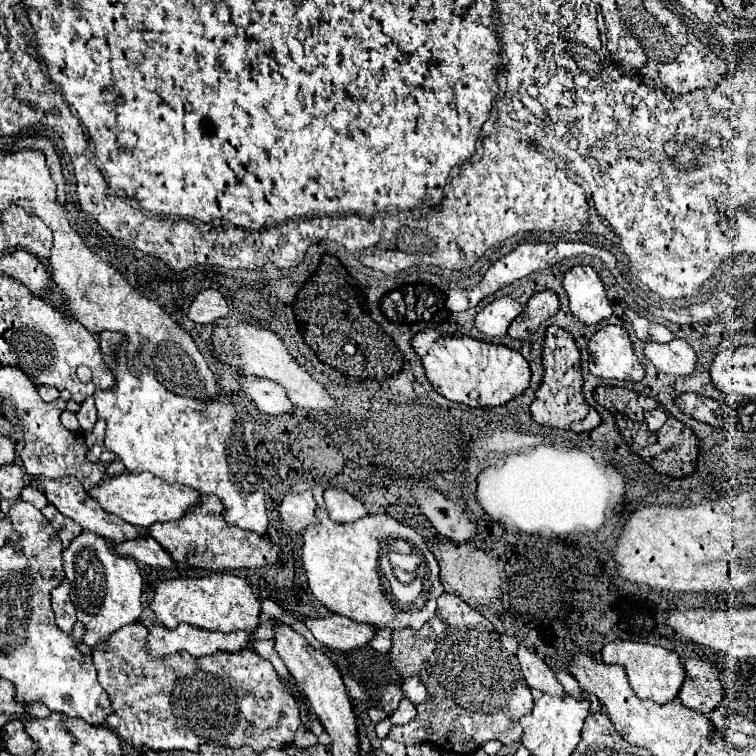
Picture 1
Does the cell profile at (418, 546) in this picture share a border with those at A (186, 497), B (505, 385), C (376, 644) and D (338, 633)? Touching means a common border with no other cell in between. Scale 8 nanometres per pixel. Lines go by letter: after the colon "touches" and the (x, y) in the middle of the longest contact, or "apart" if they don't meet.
A: apart
B: apart
C: touches (385, 627)
D: touches (353, 620)

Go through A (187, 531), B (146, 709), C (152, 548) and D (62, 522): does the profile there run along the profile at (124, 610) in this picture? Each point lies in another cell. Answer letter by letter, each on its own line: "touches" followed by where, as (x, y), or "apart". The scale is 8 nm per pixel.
A: apart
B: touches (116, 631)
C: touches (124, 556)
D: touches (73, 540)

